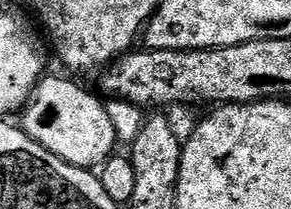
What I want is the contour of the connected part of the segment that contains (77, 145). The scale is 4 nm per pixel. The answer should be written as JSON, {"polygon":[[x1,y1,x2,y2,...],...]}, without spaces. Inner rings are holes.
{"polygon":[[47,75,40,79,34,87,29,100,20,112,20,127,23,132,27,132,40,146,44,146,56,158,68,162,77,168,97,169,105,160,115,155,114,144,119,143,116,130,112,126,112,118,108,118,108,110,103,101,98,101,86,88,81,88,78,84,73,84,70,80,61,80,58,76]]}

